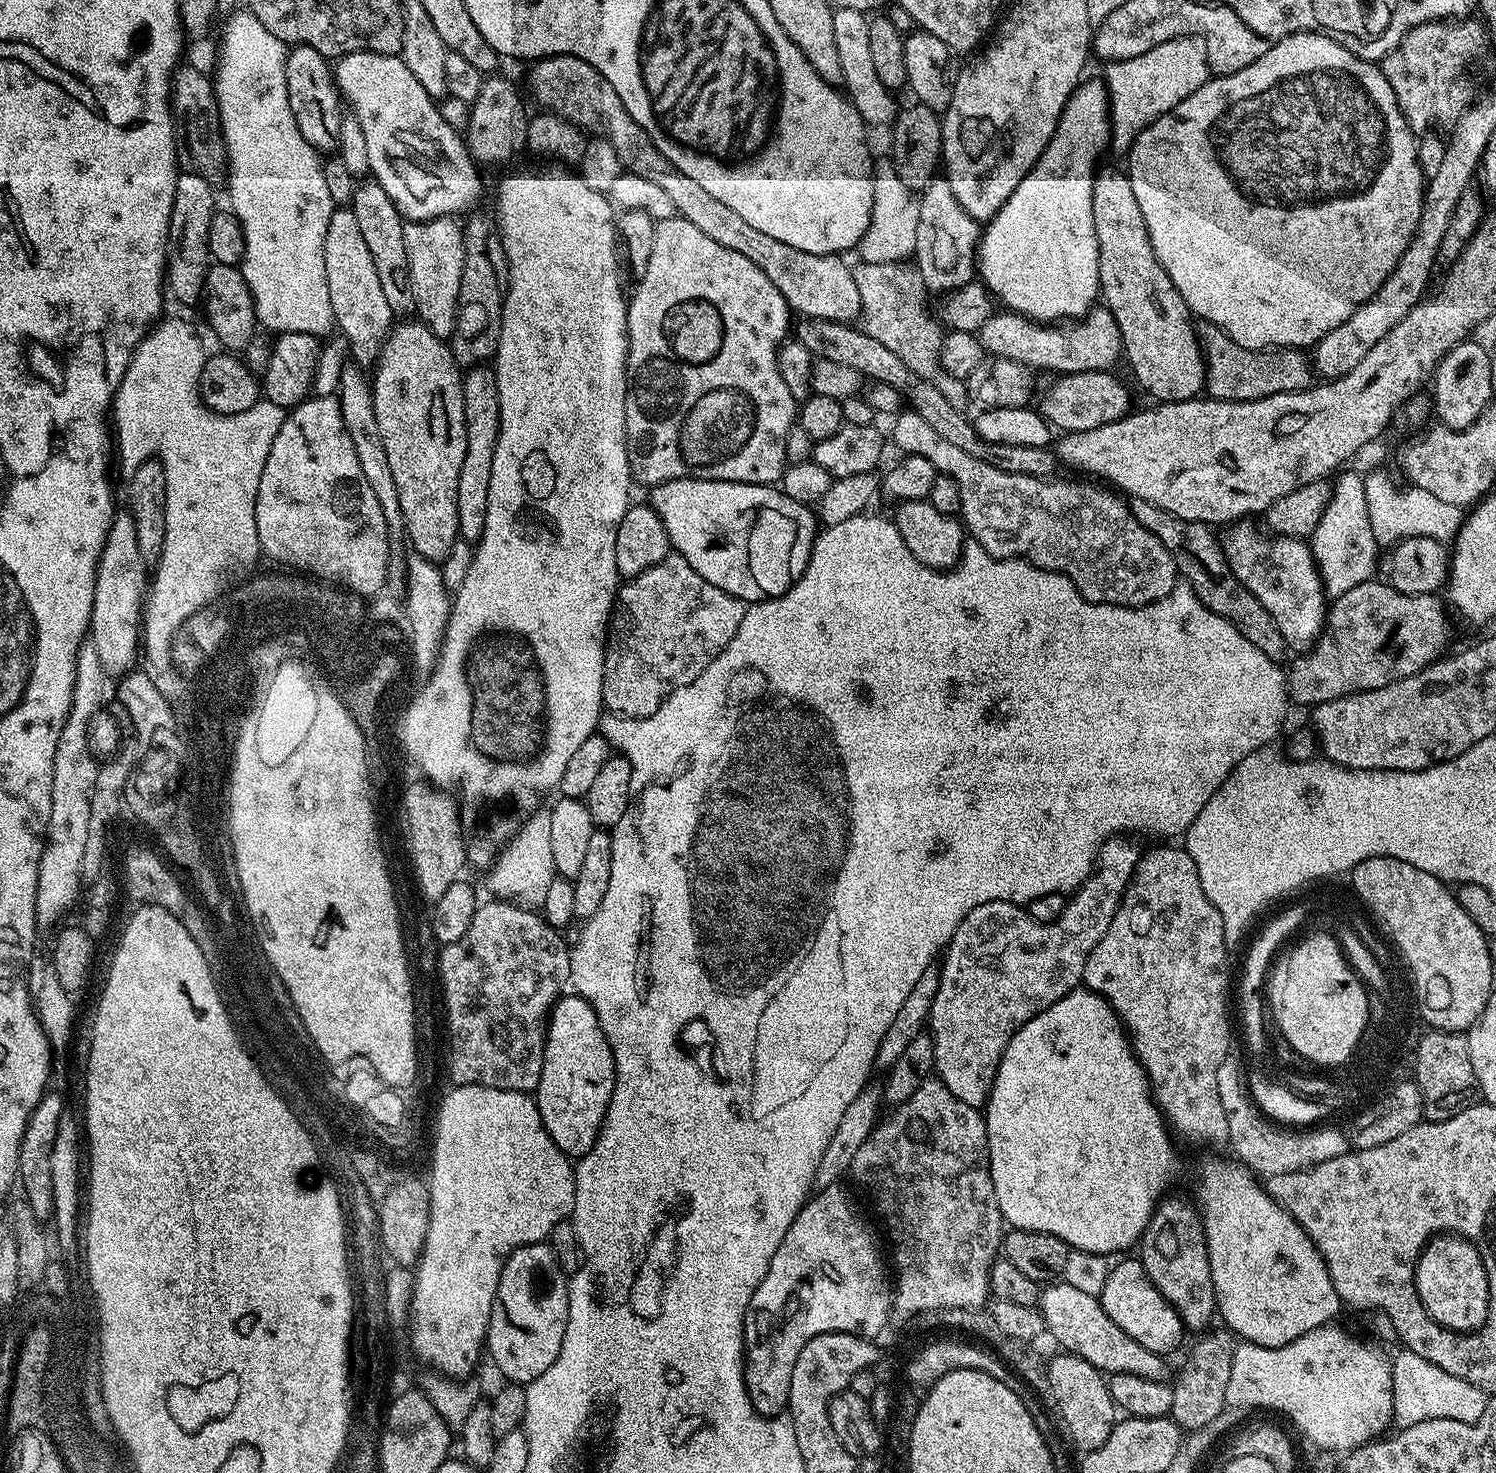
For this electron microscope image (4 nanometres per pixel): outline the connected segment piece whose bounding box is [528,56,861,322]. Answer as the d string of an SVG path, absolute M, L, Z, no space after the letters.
M545 56L535 61L531 68L532 73L528 76L528 88L532 91L533 98L541 104L539 107L545 113L560 116L585 133L599 134L607 139L617 152L621 165L629 173L640 175L642 178L654 182L655 185L662 186L662 190L666 190L667 197L674 202L676 207L675 215L681 216L686 222L694 222L694 226L698 226L698 230L702 230L702 234L714 238L714 242L726 246L726 250L738 250L738 254L750 258L750 262L754 262L754 266L758 266L758 270L762 270L762 274L766 274L766 278L770 278L770 282L774 282L774 286L778 286L782 298L786 298L788 307L792 309L793 313L814 320L839 320L841 322L855 321L861 315L858 287L852 277L853 269L849 265L844 265L840 261L843 259L839 255L806 254L806 250L797 250L795 246L786 246L786 242L778 242L778 238L770 238L770 234L762 234L762 230L754 230L754 226L746 226L746 222L742 222L742 218L738 218L738 214L734 214L734 210L730 210L730 206L726 206L722 202L718 202L718 198L706 194L706 190L702 190L702 186L698 186L698 182L686 178L686 174L679 172L659 152L654 146L654 142L650 142L650 138L642 130L642 126L638 126L638 122L634 122L634 118L630 118L630 114L622 106L622 98L618 98L618 94L614 94L614 86L610 86L610 82L606 82L606 78L602 74L598 74L598 70L594 70L594 66L590 66L577 56Z

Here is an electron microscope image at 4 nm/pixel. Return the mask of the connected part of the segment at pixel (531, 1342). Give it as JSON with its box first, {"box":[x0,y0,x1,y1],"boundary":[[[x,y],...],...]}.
{"box":[486,1242,570,1386],"boundary":[[[548,1242],[527,1244],[508,1255],[498,1282],[486,1341],[487,1355],[492,1355],[505,1381],[526,1386],[554,1366],[568,1321],[570,1276],[567,1271],[564,1273],[563,1266],[561,1257]]]}

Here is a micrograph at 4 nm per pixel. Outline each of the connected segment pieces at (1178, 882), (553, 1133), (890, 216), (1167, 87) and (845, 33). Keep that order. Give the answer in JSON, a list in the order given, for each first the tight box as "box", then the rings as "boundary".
[{"box":[1083,848,1232,1144],"boundary":[[[1152,848],[1143,853],[1136,867],[1136,873],[1128,883],[1128,889],[1120,899],[1120,909],[1114,914],[1110,922],[1110,930],[1090,950],[1090,958],[1086,958],[1084,967],[1083,987],[1104,996],[1108,1005],[1115,1010],[1118,1018],[1123,1022],[1128,1033],[1128,1039],[1132,1041],[1132,1050],[1140,1059],[1140,1065],[1146,1070],[1148,1080],[1152,1083],[1152,1095],[1156,1097],[1156,1103],[1160,1105],[1171,1131],[1177,1137],[1189,1136],[1192,1140],[1205,1140],[1208,1144],[1224,1144],[1228,1138],[1228,1123],[1226,1122],[1226,1110],[1222,1110],[1222,1098],[1218,1098],[1218,1066],[1230,1055],[1228,1048],[1232,1044],[1232,1024],[1230,1014],[1224,1011],[1224,983],[1230,980],[1228,973],[1228,952],[1224,943],[1224,923],[1222,914],[1206,898],[1202,890],[1202,882],[1198,878],[1198,866],[1194,866],[1194,858],[1183,848]]]},{"box":[534,995,615,1158],"boundary":[[[561,995],[560,999],[553,1004],[548,1017],[548,1026],[544,1037],[542,1074],[534,1093],[534,1099],[536,1105],[540,1107],[542,1122],[550,1134],[554,1146],[558,1146],[558,1150],[562,1150],[565,1156],[569,1158],[585,1156],[594,1146],[608,1104],[612,1101],[612,1091],[615,1085],[614,1054],[610,1050],[610,1042],[606,1042],[606,1034],[602,1034],[602,1026],[598,1026],[595,1010],[581,996]]]},{"box":[858,159,919,263],"boundary":[[[877,159],[872,177],[874,186],[874,206],[870,214],[870,226],[858,245],[859,259],[866,263],[898,263],[907,261],[915,250],[914,238],[917,237],[919,199],[898,178],[891,159]]]},{"box":[1107,38,1210,134],"boundary":[[[1192,38],[1162,42],[1162,46],[1154,46],[1154,50],[1146,50],[1138,58],[1118,60],[1107,68],[1108,103],[1112,106],[1112,131],[1116,134],[1141,132],[1210,79],[1204,49]]]},{"box":[832,9,898,126],"boundary":[[[835,9],[832,13],[832,41],[838,45],[840,80],[846,89],[848,99],[858,110],[858,114],[863,118],[865,125],[885,124],[885,126],[888,126],[895,121],[898,104],[892,101],[893,93],[884,88],[882,82],[878,82],[878,74],[874,70],[874,61],[870,58],[868,21],[869,17],[858,10]]]}]

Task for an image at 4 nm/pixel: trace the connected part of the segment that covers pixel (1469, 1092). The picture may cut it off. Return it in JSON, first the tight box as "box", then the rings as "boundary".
{"box":[1419,1032,1480,1121],"boundary":[[[1443,1032],[1428,1036],[1420,1047],[1419,1076],[1424,1085],[1425,1121],[1445,1120],[1477,1103],[1480,1083],[1474,1074],[1474,1065],[1470,1063],[1467,1035],[1456,1037]]]}

